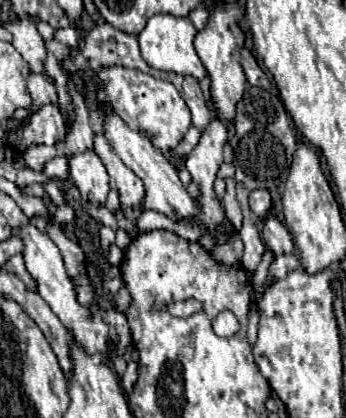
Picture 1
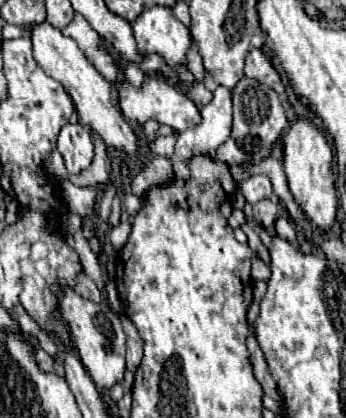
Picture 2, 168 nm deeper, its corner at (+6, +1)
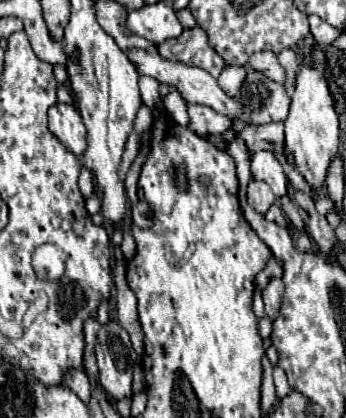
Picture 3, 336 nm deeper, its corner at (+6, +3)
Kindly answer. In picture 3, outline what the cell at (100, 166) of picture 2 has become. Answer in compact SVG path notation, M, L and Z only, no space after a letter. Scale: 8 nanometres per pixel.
M83 165L81 167L81 173L79 173L79 189L81 189L81 195L83 197L89 197L93 193L93 181L95 181L93 171Z

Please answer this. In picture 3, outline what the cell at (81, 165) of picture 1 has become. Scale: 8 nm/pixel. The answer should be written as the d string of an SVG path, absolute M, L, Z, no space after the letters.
M59 103L49 109L49 131L65 145L67 151L81 157L87 149L87 129L77 107Z

